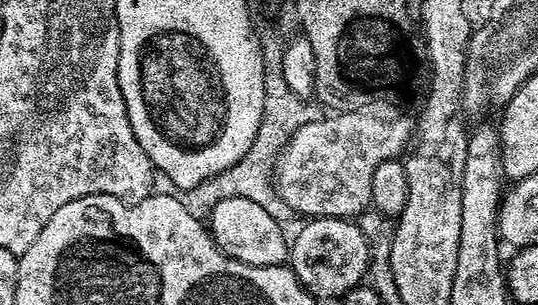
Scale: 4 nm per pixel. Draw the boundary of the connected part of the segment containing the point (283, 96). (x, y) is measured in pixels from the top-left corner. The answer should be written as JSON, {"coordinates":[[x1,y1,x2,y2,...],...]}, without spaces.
{"coordinates":[[262,30,261,55,263,56,263,82,265,83,265,107,263,108,263,122,261,127,257,127,257,135,249,147,249,151,233,167,197,183,197,187,179,189,168,179,164,173,156,172,154,192,161,195,169,195,189,211,189,215,200,219,210,218,213,207,221,203,224,199,253,199,253,203,258,203,273,215,281,223,293,217,289,203,281,199,279,192,275,190,273,180,273,170,275,159,282,149,291,142,291,136,300,125,308,125,320,120,321,109,314,100,298,97,289,89,289,84,285,83,285,76,282,75,282,55,284,42,279,42,279,37,273,30]]}

